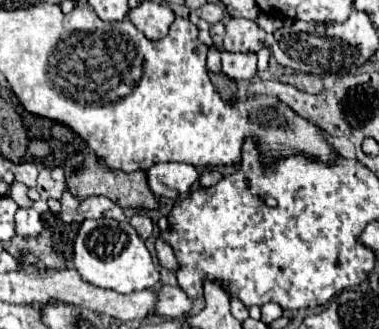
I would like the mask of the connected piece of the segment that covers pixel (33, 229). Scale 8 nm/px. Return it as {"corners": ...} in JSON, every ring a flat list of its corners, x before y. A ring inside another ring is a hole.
{"corners":[[28,207,28,209,18,209,16,211,16,233,22,237,38,237,44,231,44,225,40,221,40,215]]}

